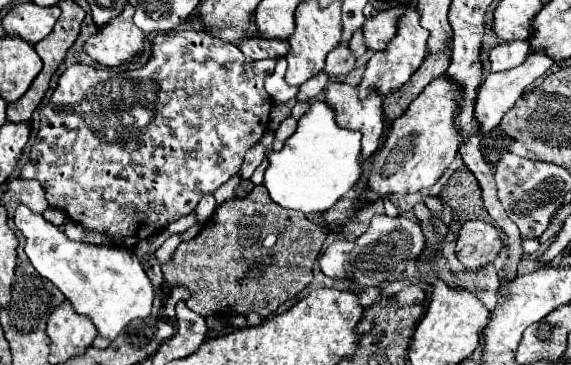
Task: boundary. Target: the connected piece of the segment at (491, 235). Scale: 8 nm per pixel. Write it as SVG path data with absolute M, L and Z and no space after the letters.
M472 219L464 221L456 239L456 257L468 269L478 269L492 265L502 249L502 239L498 227Z

